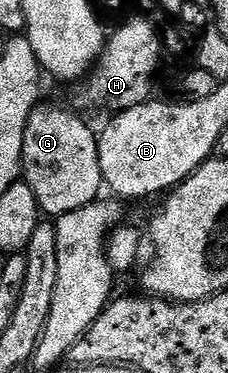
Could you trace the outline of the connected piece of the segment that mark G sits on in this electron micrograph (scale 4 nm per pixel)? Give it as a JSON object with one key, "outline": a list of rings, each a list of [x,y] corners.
{"outline":[[[43,101],[35,106],[28,116],[28,124],[24,128],[22,141],[22,174],[24,180],[32,188],[38,201],[38,209],[43,215],[57,220],[68,212],[76,212],[99,201],[101,190],[104,190],[100,156],[98,155],[99,135],[85,122],[81,113],[73,109],[65,110],[62,106],[53,106],[52,103]]]}

